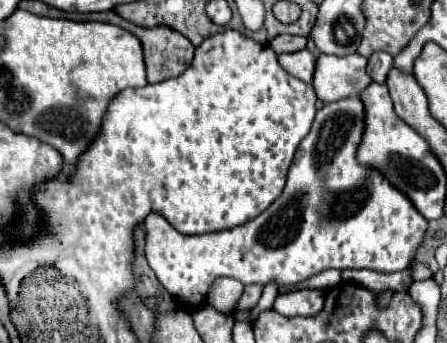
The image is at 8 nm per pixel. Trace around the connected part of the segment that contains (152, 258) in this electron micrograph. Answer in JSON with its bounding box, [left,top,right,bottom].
[144,97,428,311]

